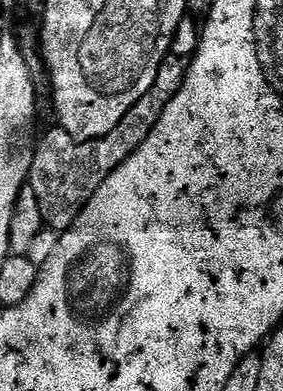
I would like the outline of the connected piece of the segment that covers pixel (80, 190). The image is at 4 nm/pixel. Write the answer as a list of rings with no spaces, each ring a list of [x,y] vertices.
[[[164,58],[158,68],[158,76],[154,76],[154,84],[150,84],[150,92],[122,116],[118,128],[105,138],[95,138],[89,142],[76,142],[65,130],[53,128],[48,135],[41,137],[34,147],[32,170],[28,174],[28,182],[34,188],[41,208],[43,225],[49,230],[63,232],[68,230],[82,208],[98,192],[100,185],[107,180],[126,159],[140,147],[150,136],[154,124],[162,116],[166,104],[174,100],[176,93],[182,88],[186,62],[183,58]]]

